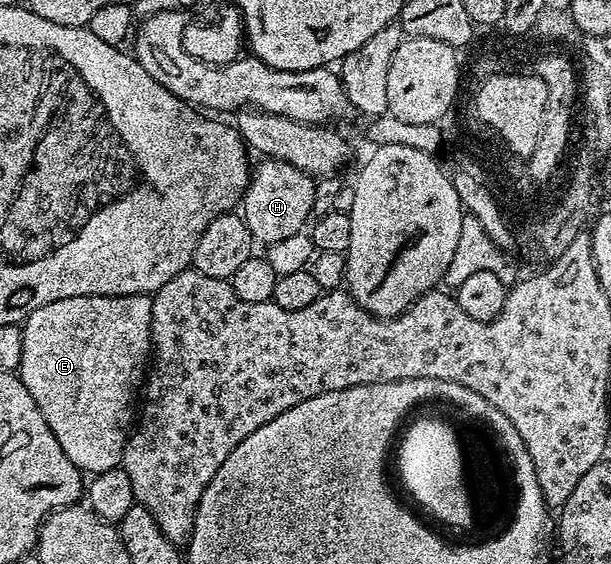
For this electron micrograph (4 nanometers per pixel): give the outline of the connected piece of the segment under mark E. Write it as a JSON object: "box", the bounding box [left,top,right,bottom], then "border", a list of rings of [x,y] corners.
{"box":[17,294,152,476],"border":[[[93,294],[92,296],[68,296],[60,300],[52,300],[52,304],[44,304],[40,308],[29,311],[21,323],[22,339],[24,340],[24,350],[20,352],[20,364],[17,368],[17,375],[22,379],[24,388],[36,400],[48,428],[52,428],[52,436],[64,448],[64,456],[76,464],[76,468],[93,476],[100,472],[108,472],[112,468],[121,466],[124,444],[128,437],[128,431],[132,426],[132,419],[136,414],[136,398],[134,393],[139,393],[144,382],[144,375],[148,370],[148,363],[152,357],[152,347],[150,344],[150,332],[152,330],[152,297],[148,294],[117,294],[116,296],[104,296],[103,294]]]}

